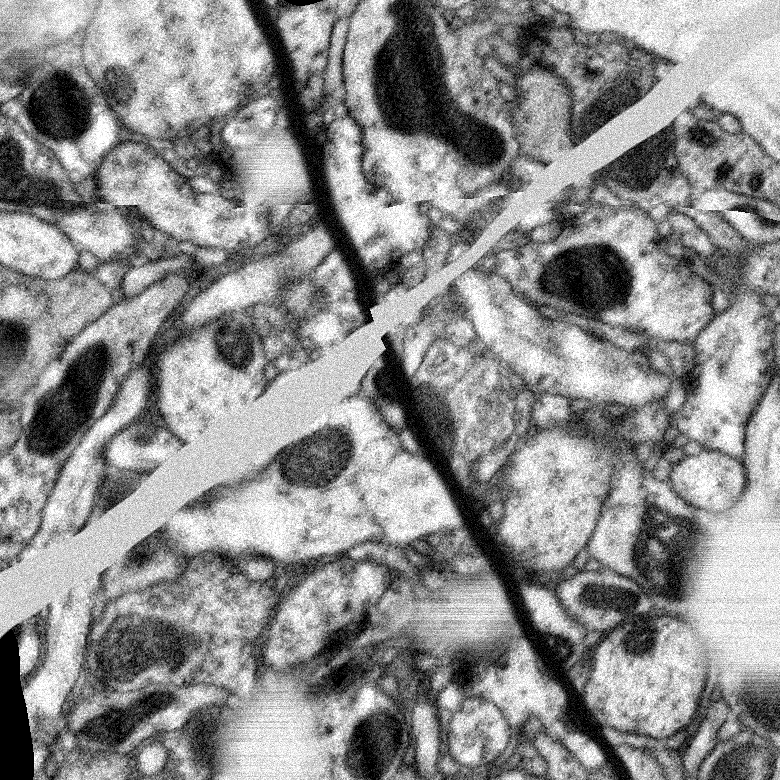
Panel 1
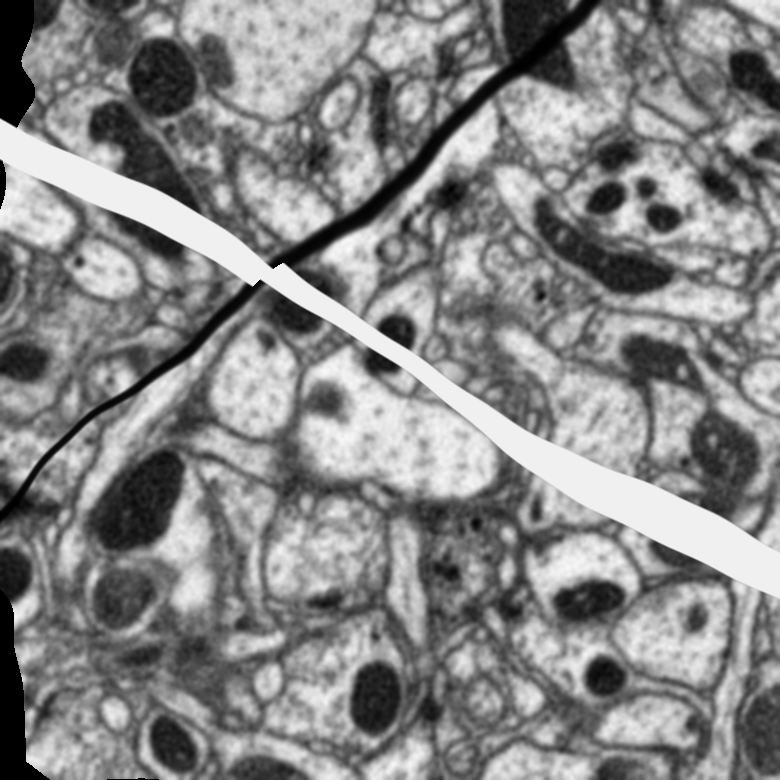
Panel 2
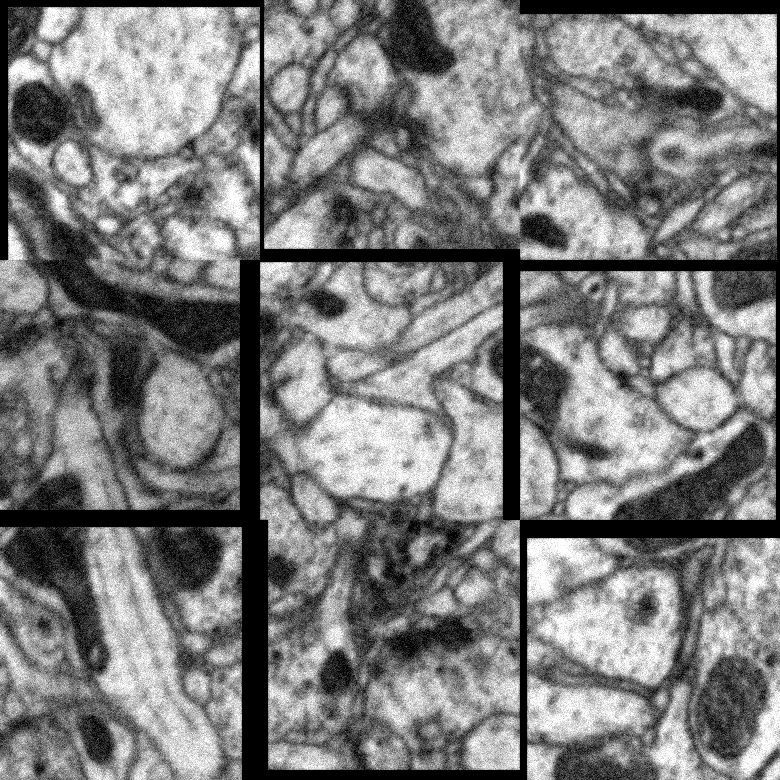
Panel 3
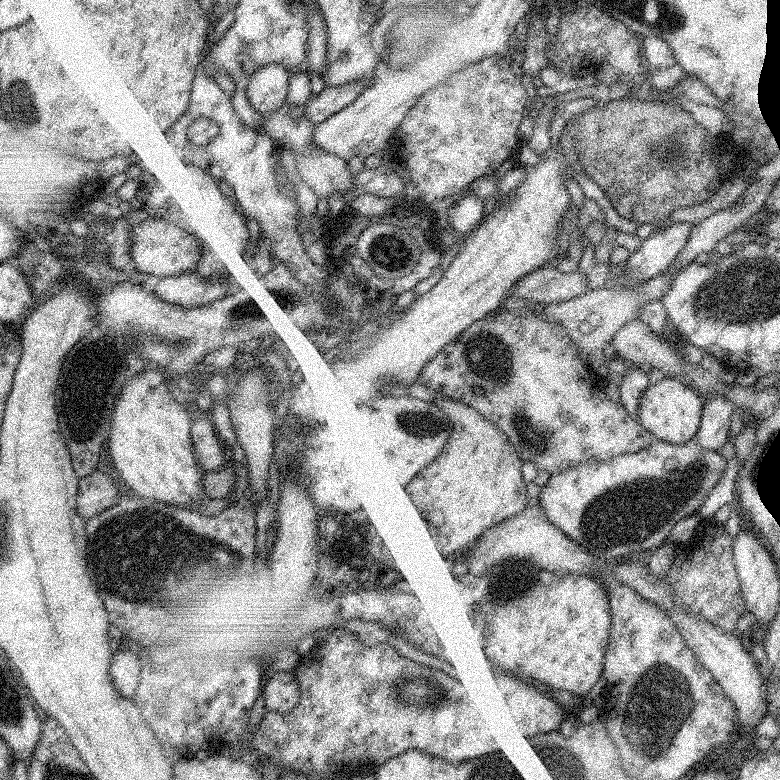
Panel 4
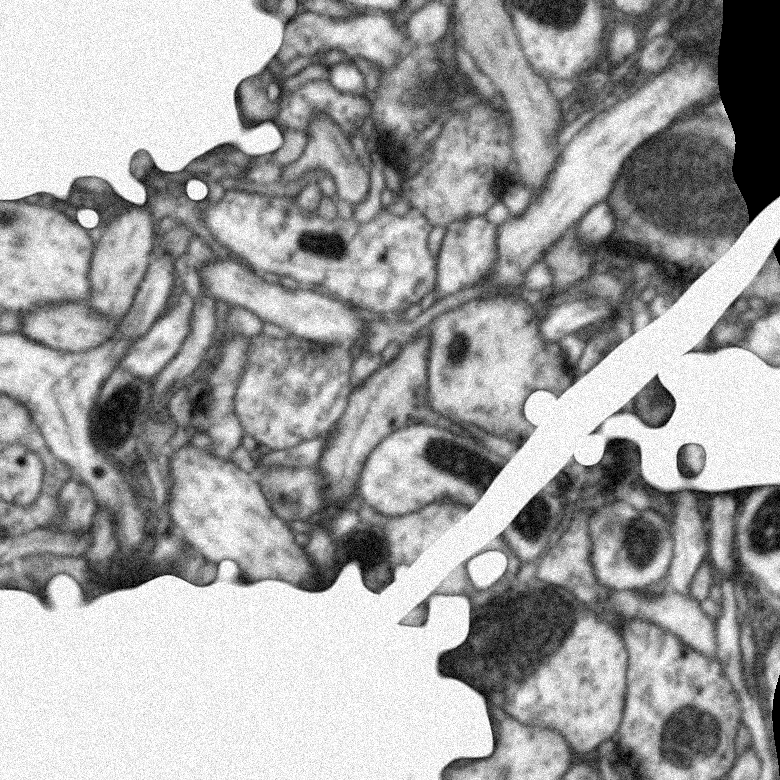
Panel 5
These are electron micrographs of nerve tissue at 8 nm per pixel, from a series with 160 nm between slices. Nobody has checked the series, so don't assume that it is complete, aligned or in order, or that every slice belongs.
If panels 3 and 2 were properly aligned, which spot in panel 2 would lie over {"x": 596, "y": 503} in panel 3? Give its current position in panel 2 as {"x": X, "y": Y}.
{"x": 684, "y": 483}

